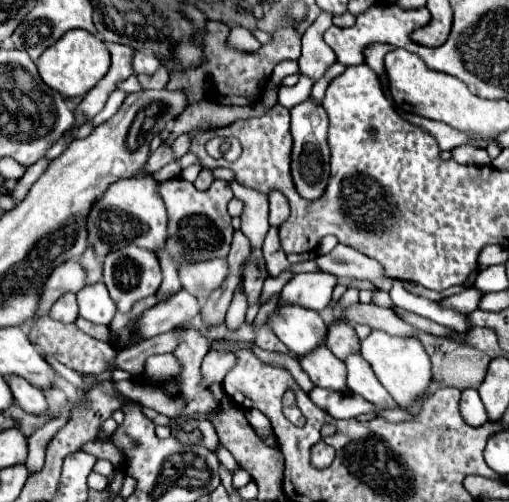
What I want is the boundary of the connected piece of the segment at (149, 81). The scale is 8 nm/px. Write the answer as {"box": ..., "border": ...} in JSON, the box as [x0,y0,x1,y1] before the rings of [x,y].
{"box":[137,65,169,89],"border":[[[161,65],[161,69],[155,75],[139,75],[137,77],[143,89],[163,89],[169,81],[169,69],[165,65]]]}

